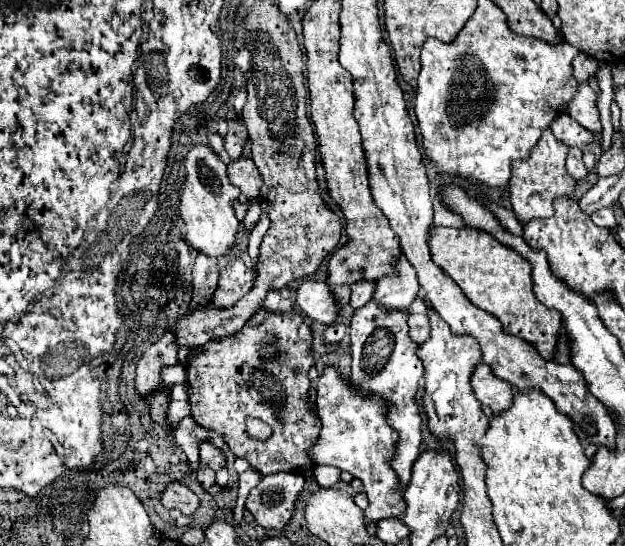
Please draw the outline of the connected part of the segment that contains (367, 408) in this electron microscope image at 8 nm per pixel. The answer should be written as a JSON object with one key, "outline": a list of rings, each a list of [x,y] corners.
{"outline":[[[334,366],[324,368],[318,378],[318,416],[322,422],[320,436],[310,448],[310,458],[316,464],[336,466],[360,478],[368,494],[370,506],[366,508],[366,520],[384,520],[392,516],[402,516],[404,498],[398,474],[394,472],[392,458],[398,446],[398,432],[386,424],[386,410],[390,404],[376,396],[374,392],[356,390],[350,378],[344,378]]]}

